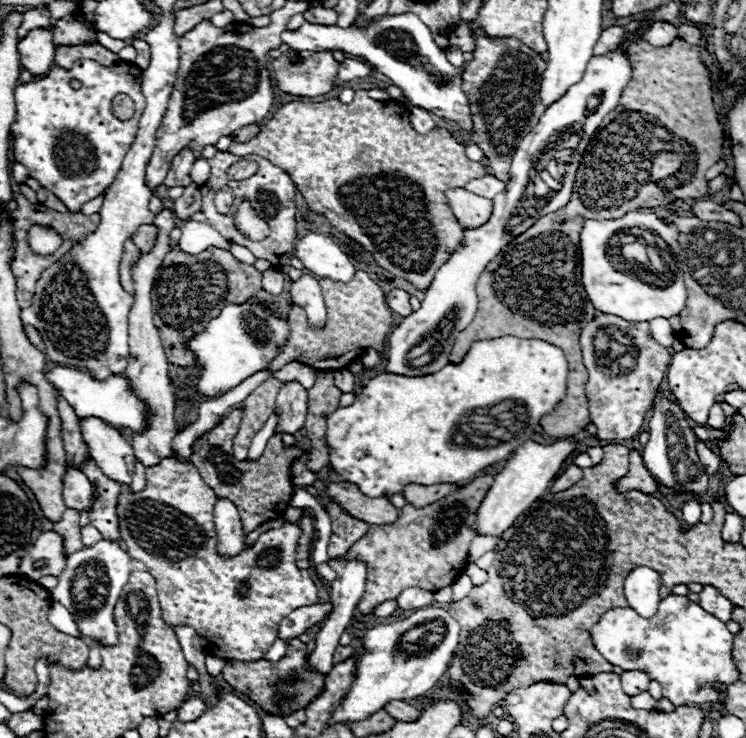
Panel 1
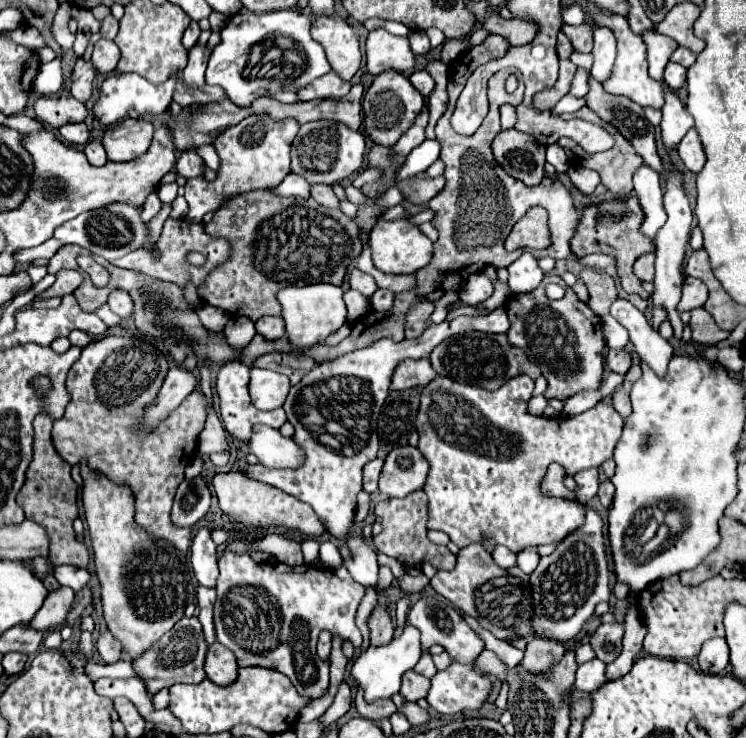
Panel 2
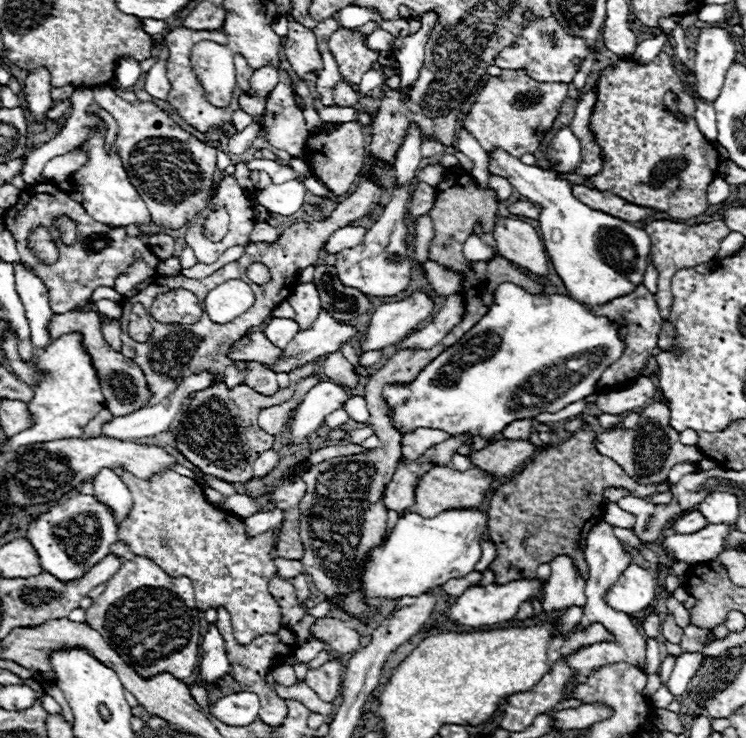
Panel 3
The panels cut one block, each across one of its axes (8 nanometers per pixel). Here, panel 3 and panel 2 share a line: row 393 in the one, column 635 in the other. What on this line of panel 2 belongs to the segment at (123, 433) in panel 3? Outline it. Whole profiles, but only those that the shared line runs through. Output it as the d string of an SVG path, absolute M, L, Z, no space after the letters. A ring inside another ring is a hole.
M640 166L640 170L634 174L634 192L636 192L638 204L644 212L644 222L640 224L640 232L654 242L658 230L666 222L660 176L654 170L650 170L648 166Z

